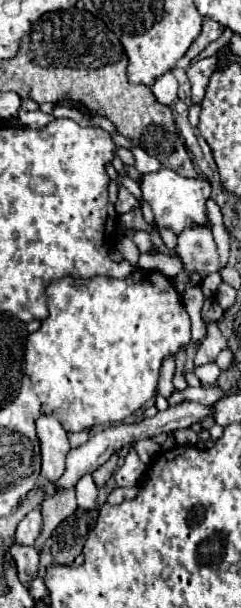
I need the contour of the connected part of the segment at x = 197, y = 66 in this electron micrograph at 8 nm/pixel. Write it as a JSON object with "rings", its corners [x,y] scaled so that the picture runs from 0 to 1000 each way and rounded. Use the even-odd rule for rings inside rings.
{"rings":[[[863,92],[863,95],[838,95],[838,99],[805,99],[788,105],[788,112],[772,115],[780,132],[797,138],[797,168],[805,171],[838,168],[855,141],[871,135],[871,125],[896,115],[905,115],[905,95],[888,95],[888,92]]]}

